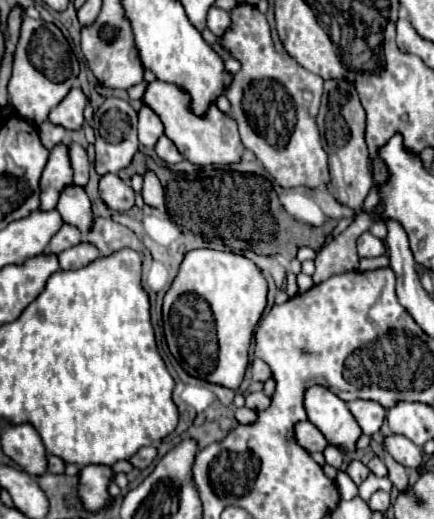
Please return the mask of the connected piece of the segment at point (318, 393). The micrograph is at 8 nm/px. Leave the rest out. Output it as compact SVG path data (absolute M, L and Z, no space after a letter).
M314 385L306 391L304 407L308 419L320 429L328 443L344 453L352 453L356 449L356 441L362 435L362 429L338 395L326 387Z

